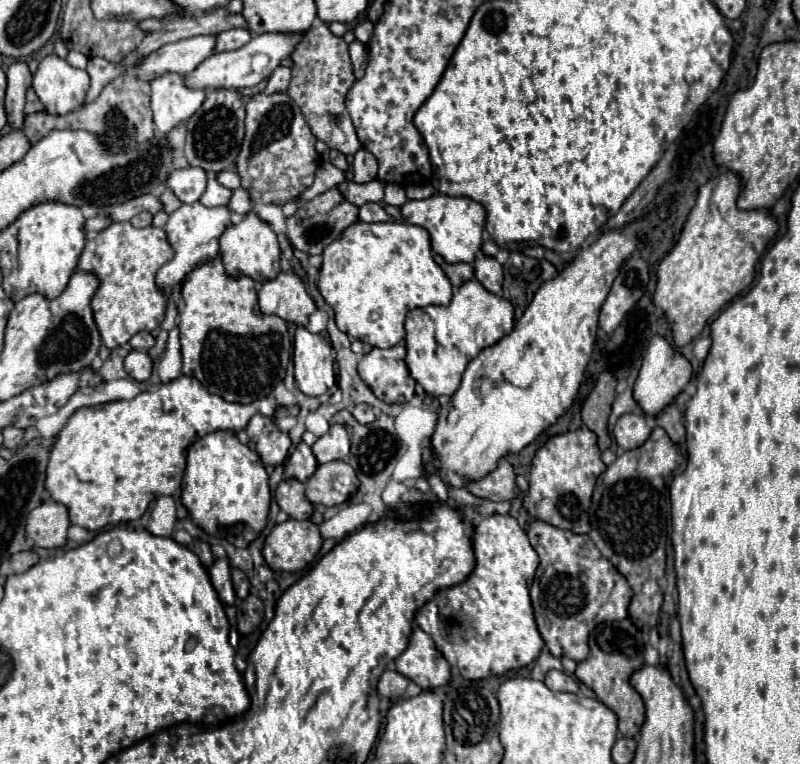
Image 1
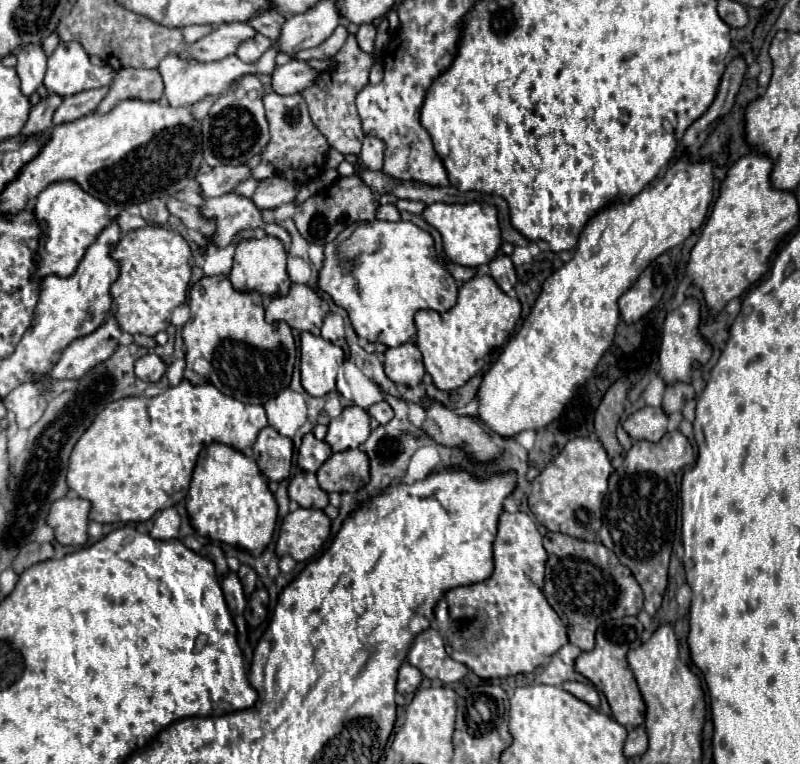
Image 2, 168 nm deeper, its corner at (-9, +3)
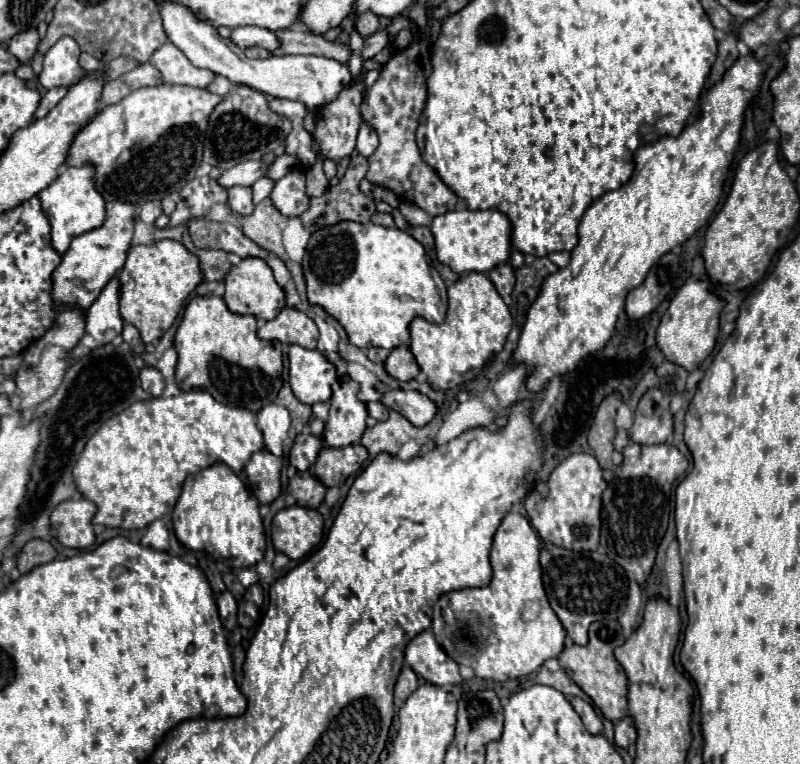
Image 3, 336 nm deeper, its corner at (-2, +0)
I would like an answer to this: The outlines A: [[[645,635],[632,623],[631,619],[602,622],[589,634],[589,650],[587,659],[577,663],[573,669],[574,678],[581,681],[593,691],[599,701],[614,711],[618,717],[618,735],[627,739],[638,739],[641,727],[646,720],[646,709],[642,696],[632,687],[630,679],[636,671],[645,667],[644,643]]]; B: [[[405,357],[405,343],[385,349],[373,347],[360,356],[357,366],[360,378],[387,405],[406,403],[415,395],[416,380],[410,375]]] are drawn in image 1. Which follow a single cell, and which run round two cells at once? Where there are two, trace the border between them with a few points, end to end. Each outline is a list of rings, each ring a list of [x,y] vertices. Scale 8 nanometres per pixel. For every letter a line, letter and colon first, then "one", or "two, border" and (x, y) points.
A: one
B: one

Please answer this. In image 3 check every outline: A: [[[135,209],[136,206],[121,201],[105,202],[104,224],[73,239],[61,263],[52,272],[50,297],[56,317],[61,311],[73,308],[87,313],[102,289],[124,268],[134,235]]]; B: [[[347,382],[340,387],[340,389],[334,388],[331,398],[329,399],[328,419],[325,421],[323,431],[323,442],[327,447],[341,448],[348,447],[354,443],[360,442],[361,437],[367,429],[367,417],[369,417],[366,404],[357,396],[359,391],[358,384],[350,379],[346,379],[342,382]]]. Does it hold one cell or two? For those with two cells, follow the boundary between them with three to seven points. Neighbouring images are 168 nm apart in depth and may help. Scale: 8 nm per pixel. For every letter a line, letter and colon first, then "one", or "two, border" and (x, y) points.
A: one
B: one

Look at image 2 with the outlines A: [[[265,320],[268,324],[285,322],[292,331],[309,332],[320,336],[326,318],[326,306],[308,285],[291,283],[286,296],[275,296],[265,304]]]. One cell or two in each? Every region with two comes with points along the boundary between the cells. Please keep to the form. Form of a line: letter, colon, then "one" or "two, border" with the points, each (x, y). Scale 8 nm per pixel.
A: one

